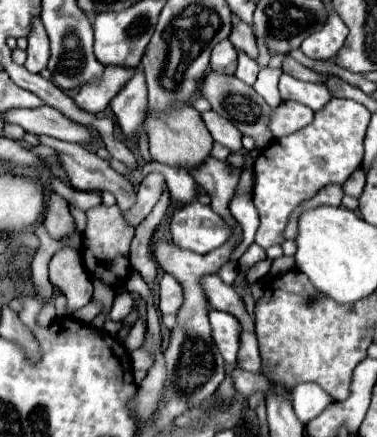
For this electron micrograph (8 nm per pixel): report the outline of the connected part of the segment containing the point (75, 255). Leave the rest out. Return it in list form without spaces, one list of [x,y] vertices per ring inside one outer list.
[[[65,246],[49,262],[49,280],[67,296],[69,314],[81,310],[93,298],[93,284],[85,274],[79,252]]]

